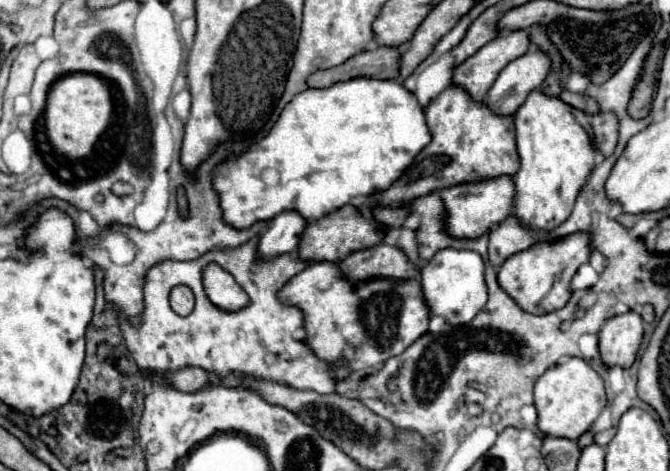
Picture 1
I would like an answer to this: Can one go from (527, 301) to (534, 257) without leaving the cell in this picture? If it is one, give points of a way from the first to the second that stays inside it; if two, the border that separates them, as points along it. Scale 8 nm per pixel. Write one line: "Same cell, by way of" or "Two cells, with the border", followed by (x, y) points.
Same cell, by way of (531, 278)

